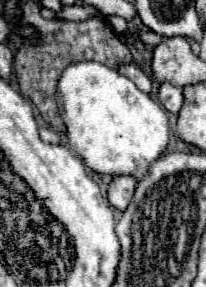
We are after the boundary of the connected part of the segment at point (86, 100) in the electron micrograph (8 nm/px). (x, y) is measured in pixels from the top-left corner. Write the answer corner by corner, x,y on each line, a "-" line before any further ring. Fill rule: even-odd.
81,61
69,65
58,81
56,100
59,114
67,125
69,147
95,173
131,175
135,177
135,181
141,181
147,175
149,165
163,155
169,143
169,119
165,115
165,109
161,109
161,105
157,105
147,93
139,91
131,79
103,63

